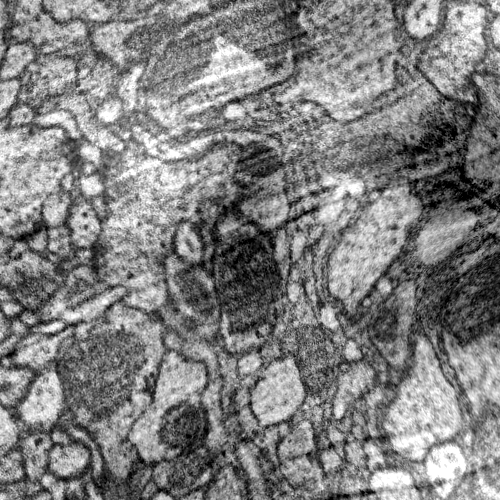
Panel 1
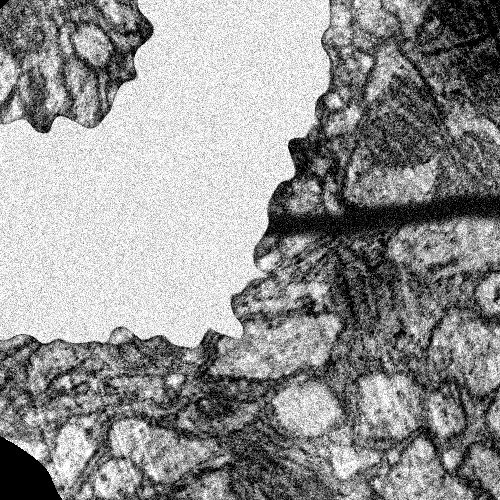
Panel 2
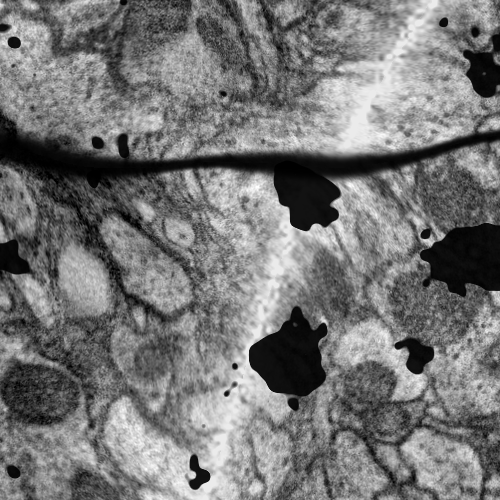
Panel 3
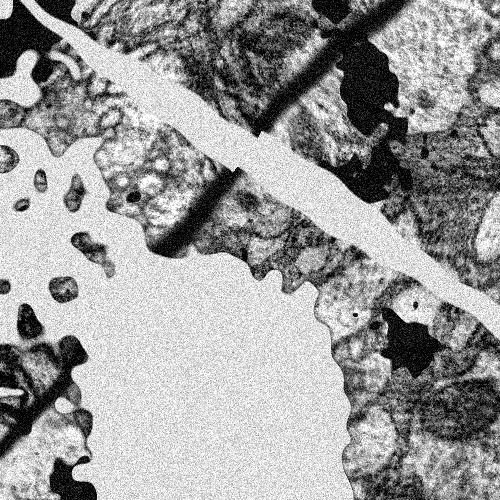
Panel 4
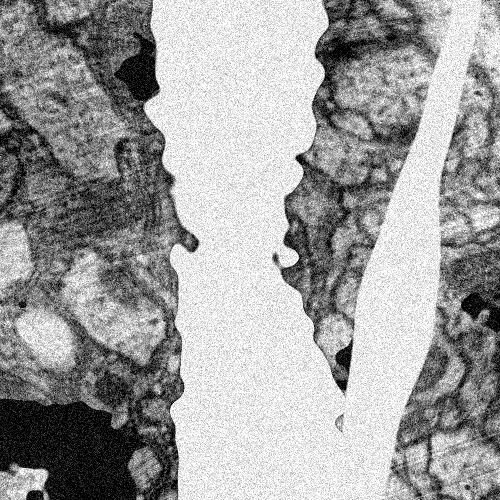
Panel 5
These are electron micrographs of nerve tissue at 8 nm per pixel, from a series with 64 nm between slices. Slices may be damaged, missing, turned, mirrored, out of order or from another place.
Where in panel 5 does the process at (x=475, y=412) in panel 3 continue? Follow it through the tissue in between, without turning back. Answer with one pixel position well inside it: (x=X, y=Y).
(x=464, y=278)

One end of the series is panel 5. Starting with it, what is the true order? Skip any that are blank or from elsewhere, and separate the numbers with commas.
5, 2, 1, 4, 3

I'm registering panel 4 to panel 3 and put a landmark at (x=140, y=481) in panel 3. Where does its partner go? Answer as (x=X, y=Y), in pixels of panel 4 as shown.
(x=364, y=473)

